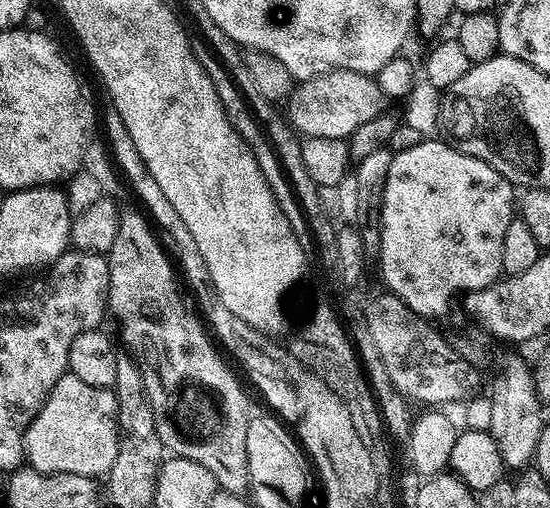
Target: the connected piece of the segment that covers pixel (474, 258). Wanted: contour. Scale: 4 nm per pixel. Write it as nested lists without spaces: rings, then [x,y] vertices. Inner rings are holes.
[[[423,139],[420,143],[416,143],[416,147],[394,154],[392,167],[388,170],[388,179],[384,183],[380,240],[376,246],[378,257],[382,260],[382,277],[386,280],[385,288],[398,296],[412,311],[427,319],[435,319],[434,317],[440,316],[449,307],[450,296],[453,293],[462,295],[467,291],[483,289],[503,276],[504,235],[508,231],[508,223],[515,220],[516,217],[516,189],[510,184],[509,179],[500,175],[500,171],[496,171],[496,167],[492,167],[472,155],[461,153],[459,149],[454,148],[453,144],[447,143],[445,140],[442,141]]]

